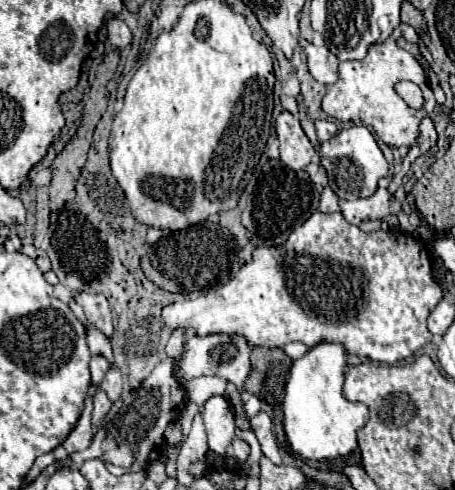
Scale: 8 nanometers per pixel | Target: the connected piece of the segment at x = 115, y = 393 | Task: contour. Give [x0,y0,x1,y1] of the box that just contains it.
[99,363,123,401]

